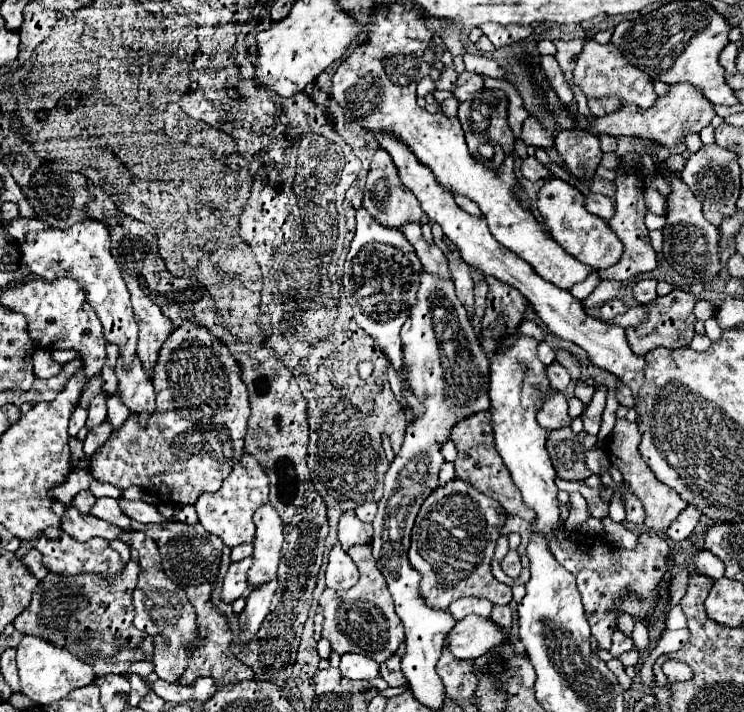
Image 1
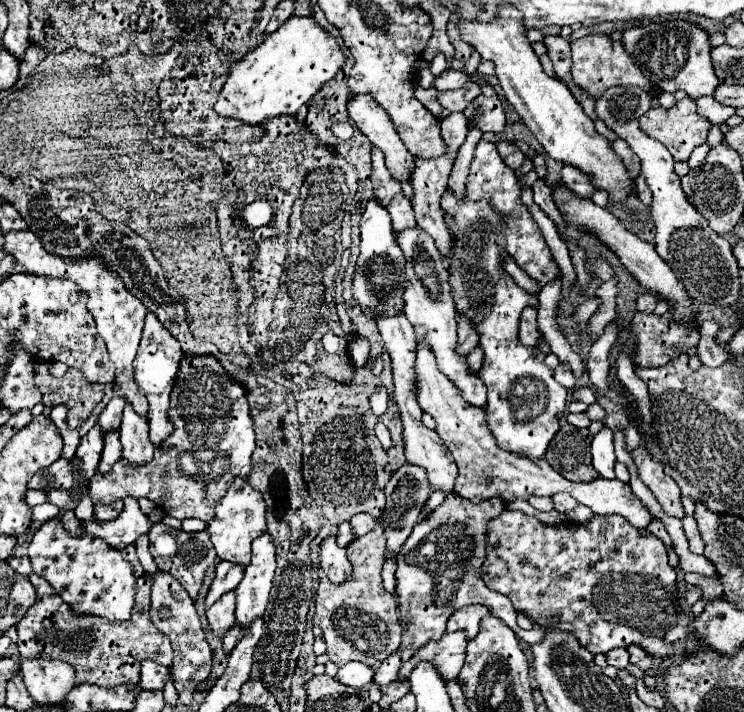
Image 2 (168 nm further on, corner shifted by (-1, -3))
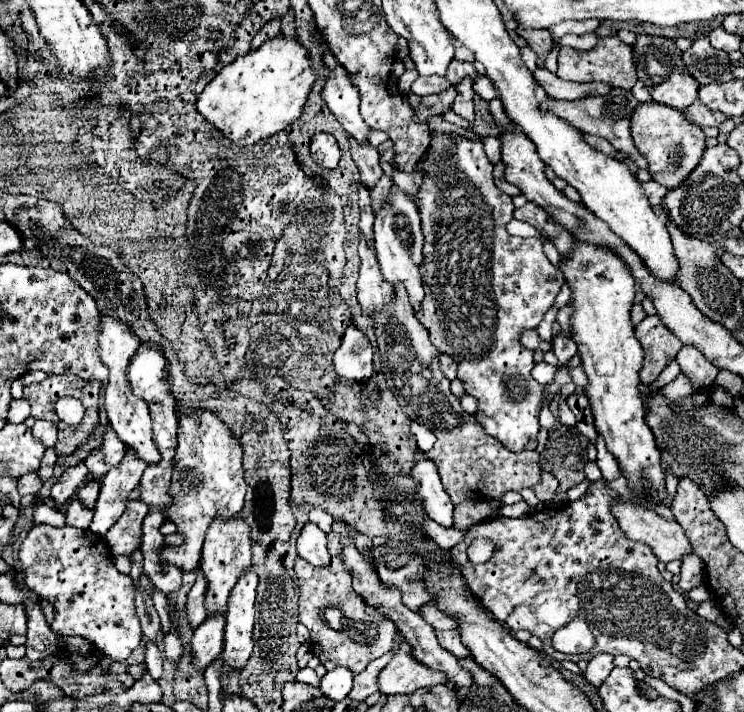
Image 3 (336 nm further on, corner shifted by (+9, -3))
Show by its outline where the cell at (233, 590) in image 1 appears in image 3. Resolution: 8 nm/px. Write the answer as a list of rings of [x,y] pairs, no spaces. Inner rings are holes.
[[[210,616],[192,636],[192,664],[196,670],[206,670],[216,658],[220,658],[224,640],[224,618]]]

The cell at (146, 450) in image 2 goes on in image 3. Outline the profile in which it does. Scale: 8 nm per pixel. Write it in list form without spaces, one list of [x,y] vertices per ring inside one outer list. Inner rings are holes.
[[[126,450],[120,466],[110,468],[110,472],[102,480],[100,496],[94,510],[94,520],[90,524],[90,530],[94,534],[104,536],[110,530],[110,526],[120,520],[120,516],[126,510],[128,496],[138,486],[144,468],[146,464],[138,460],[130,450]]]

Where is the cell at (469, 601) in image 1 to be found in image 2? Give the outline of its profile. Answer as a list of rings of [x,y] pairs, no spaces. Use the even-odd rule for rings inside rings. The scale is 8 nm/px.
[[[472,604],[466,606],[462,610],[456,610],[450,618],[448,618],[448,628],[446,632],[456,632],[456,630],[466,630],[468,638],[474,638],[478,634],[480,628],[480,620],[484,616],[490,616],[492,610],[484,608],[484,604]]]

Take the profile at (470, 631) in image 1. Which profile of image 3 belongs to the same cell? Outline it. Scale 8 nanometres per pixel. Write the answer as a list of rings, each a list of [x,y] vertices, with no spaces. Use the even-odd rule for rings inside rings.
[[[400,642],[400,648],[394,652],[392,660],[378,674],[378,688],[386,696],[410,694],[418,688],[432,686],[432,684],[444,684],[444,682],[446,682],[446,676],[442,672],[426,668],[424,664],[412,658],[406,642]]]

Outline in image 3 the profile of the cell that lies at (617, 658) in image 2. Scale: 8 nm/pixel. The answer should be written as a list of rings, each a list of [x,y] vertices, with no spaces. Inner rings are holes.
[[[596,654],[596,656],[588,662],[588,668],[584,670],[584,678],[588,680],[590,686],[594,686],[594,688],[600,688],[600,686],[602,686],[602,682],[604,682],[606,676],[610,674],[610,670],[614,668],[612,660],[614,660],[612,654]]]

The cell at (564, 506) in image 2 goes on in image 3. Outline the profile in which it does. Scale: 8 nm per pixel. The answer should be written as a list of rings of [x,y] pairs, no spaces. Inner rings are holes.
[[[542,472],[542,480],[532,490],[540,502],[550,502],[558,490],[558,480],[552,474]]]

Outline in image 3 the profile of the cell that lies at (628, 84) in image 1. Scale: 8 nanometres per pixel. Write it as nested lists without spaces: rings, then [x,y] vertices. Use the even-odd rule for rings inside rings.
[[[606,36],[600,38],[598,44],[588,50],[588,52],[578,52],[574,48],[560,48],[558,54],[558,72],[556,72],[562,80],[572,80],[572,82],[608,82],[616,88],[624,88],[630,90],[638,76],[636,76],[636,68],[632,64],[632,48],[628,44],[624,44],[618,36]]]

